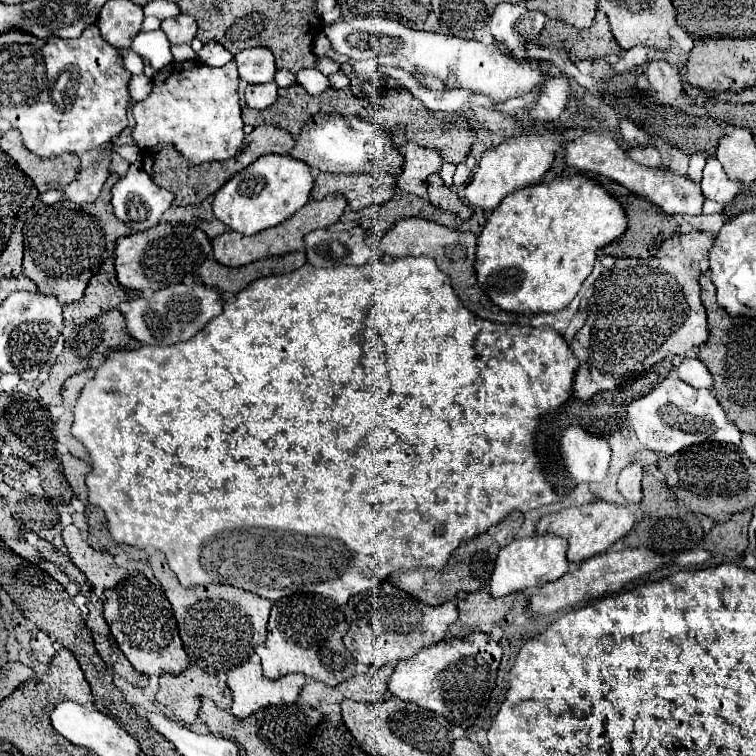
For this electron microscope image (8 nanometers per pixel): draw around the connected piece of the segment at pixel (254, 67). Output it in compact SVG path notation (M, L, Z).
M249 48L245 52L239 52L233 60L239 68L241 80L249 84L271 82L277 72L273 64L273 54L267 48Z

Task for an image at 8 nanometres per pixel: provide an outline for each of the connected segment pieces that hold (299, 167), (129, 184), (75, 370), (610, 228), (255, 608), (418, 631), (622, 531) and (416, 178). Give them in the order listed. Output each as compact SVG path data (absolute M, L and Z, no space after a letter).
M265 154L237 172L223 188L219 188L213 200L213 214L231 230L253 236L285 222L297 210L301 210L309 202L311 188L311 168L305 162L299 162L291 156Z
M133 164L127 172L127 176L123 176L115 186L113 186L113 208L115 208L115 216L125 220L125 224L129 224L135 232L143 232L147 228L153 228L161 222L161 216L165 210L171 208L173 204L173 194L165 188L159 188L149 176L147 172Z
M119 310L113 312L105 312L99 318L93 318L85 324L81 324L77 330L70 326L65 326L61 332L65 337L65 348L61 352L61 358L57 358L57 362L53 364L51 372L59 374L59 376L73 376L79 374L81 370L95 370L97 366L101 366L105 362L105 356L109 356L109 352L113 350L137 350L141 344L137 340L133 340L131 336L127 336L125 332L125 316Z
M583 174L555 176L551 182L511 192L489 212L481 238L477 238L477 280L503 310L559 312L591 274L597 252L625 230L623 206L597 180Z
M155 552L149 562L165 590L167 600L173 604L183 648L193 664L197 664L202 670L203 666L207 666L208 672L228 672L248 661L253 654L257 658L257 664L260 664L254 648L267 636L267 622L271 612L271 602L267 598L227 584L185 588L167 566L163 552Z
M383 582L375 590L351 596L345 608L345 618L351 624L351 630L345 634L345 646L351 650L357 662L363 662L367 666L385 666L407 660L415 656L421 648L445 640L447 630L459 618L459 612L455 602L451 600L441 606L429 606L415 600L401 588Z
M589 502L583 506L571 506L561 510L559 514L549 514L543 516L537 524L537 532L545 534L555 534L567 540L567 558L569 562L583 562L595 554L605 552L611 548L617 540L621 540L633 526L637 518L633 512L629 512L625 506L619 504L609 504L609 502Z
M407 142L401 148L401 154L405 156L403 172L395 176L397 188L409 194L415 194L419 198L427 196L427 178L441 170L443 158L433 148L423 148L415 142Z

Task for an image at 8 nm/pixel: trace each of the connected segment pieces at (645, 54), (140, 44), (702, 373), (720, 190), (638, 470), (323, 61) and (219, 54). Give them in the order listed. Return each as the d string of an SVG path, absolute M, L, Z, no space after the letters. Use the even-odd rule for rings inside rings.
M635 46L631 50L625 50L619 56L619 62L615 64L615 72L623 72L625 68L637 68L649 60L649 46Z
M163 30L141 32L137 36L137 40L133 40L133 50L137 54L141 54L145 60L149 60L155 70L161 70L163 66L167 66L173 60L173 56L169 52L169 40Z
M687 358L681 362L681 366L677 368L679 372L679 378L685 380L687 384L693 384L693 386L701 386L701 388L711 388L713 386L713 380L711 380L711 374L709 370L705 368L705 364L697 358Z
M715 158L707 160L707 166L703 170L703 180L701 180L701 190L707 200L729 204L735 200L735 196L741 192L741 188L743 188L741 180L729 178L727 172L723 170L721 162L717 162Z
M641 462L629 464L619 474L619 482L617 482L619 484L619 492L629 502L639 502L641 500L641 480L643 480L643 464Z
M317 56L317 66L315 66L319 72L323 72L325 76L329 76L329 74L335 74L335 72L339 72L339 62L335 62L335 60L331 60L331 58L327 58L327 56Z
M213 40L196 53L196 59L209 66L225 66L231 58L233 58L233 54L229 50L225 50L219 42Z

